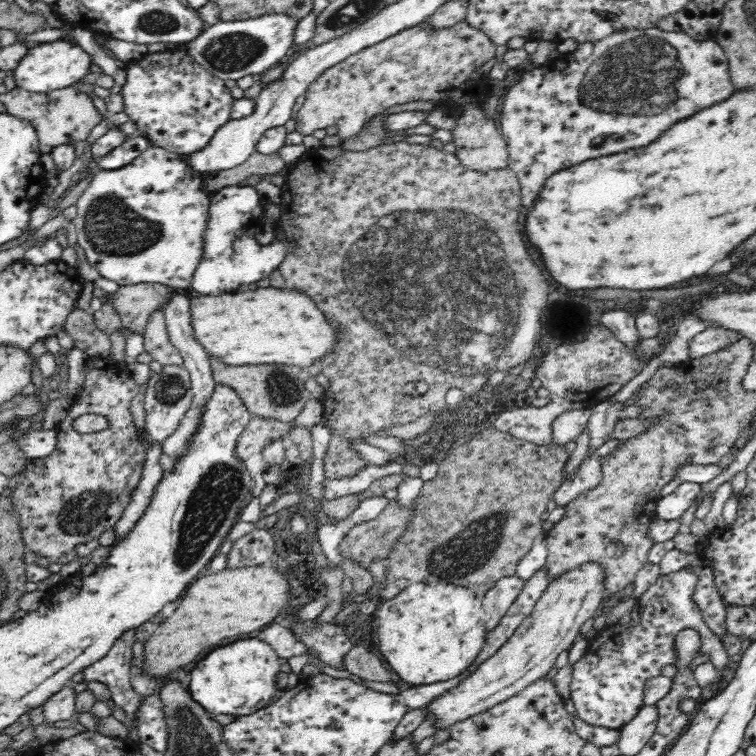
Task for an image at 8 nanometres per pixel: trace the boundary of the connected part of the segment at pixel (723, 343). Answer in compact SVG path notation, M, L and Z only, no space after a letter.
M708 327L688 342L689 360L712 355L719 350L726 349L742 337L741 332L722 327Z

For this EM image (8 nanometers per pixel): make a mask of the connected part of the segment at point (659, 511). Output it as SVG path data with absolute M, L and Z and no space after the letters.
M682 481L672 494L658 500L655 517L662 520L679 519L698 499L700 485L695 482Z

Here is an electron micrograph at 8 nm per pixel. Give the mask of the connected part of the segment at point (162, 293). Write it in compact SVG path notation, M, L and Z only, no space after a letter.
M141 283L118 288L118 291L112 294L112 301L115 311L120 316L122 328L143 335L149 316L166 305L171 300L172 293L172 288L156 283Z

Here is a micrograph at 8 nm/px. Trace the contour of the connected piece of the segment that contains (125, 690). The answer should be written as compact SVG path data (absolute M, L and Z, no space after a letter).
M128 629L112 645L108 654L97 660L91 666L83 668L83 678L86 681L97 680L108 687L111 692L111 700L119 706L130 723L139 726L137 720L138 710L147 700L142 694L138 694L130 683L130 661L133 658L132 644L134 644L136 630Z

